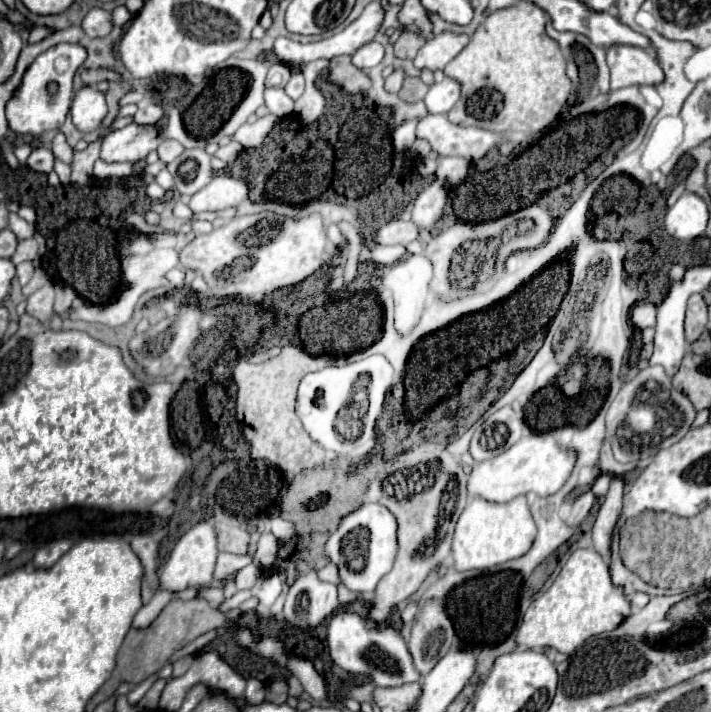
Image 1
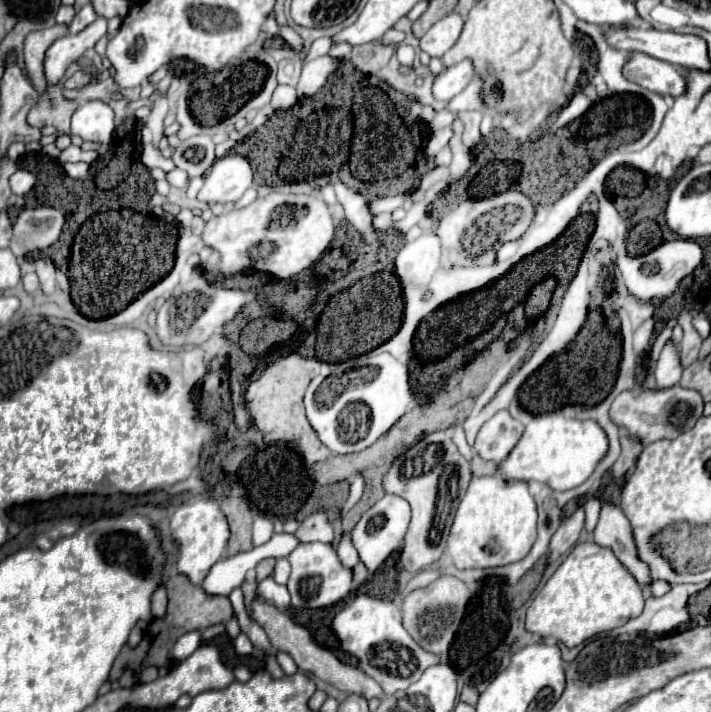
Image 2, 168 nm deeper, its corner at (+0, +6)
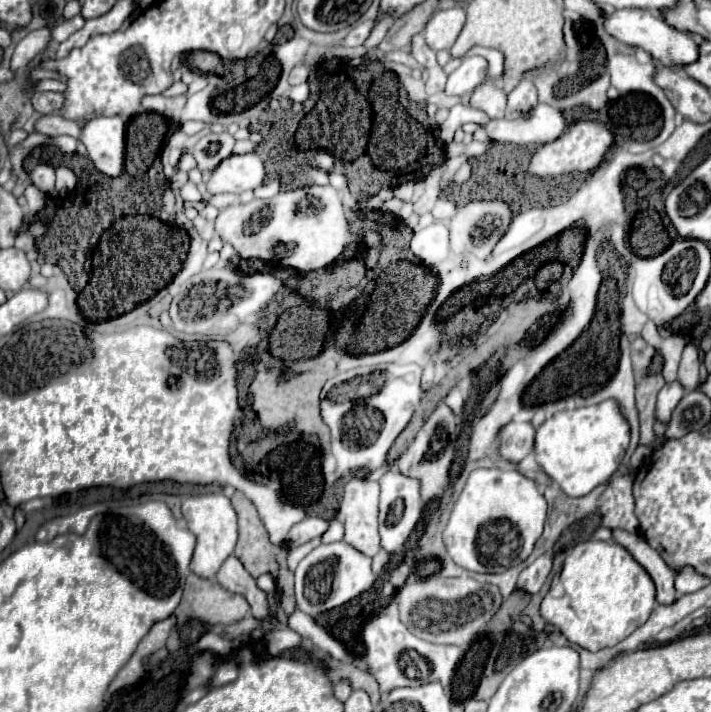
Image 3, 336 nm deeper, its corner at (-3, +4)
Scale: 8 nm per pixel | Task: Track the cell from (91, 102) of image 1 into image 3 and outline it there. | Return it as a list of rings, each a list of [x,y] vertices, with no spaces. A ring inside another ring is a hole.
[[[101,116],[87,122],[79,136],[95,168],[109,178],[123,174],[125,126],[125,120],[119,116]]]

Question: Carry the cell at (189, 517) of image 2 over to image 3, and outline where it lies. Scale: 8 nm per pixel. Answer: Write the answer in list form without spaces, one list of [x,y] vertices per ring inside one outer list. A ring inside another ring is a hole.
[[[217,492],[217,494],[201,494],[201,496],[187,496],[181,506],[183,518],[187,528],[195,534],[197,546],[191,560],[191,570],[201,578],[213,578],[227,556],[233,554],[237,542],[237,514],[231,506],[231,500]]]

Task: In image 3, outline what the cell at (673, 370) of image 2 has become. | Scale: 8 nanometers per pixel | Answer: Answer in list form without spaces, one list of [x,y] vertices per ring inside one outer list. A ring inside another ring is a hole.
[[[679,382],[673,384],[665,384],[657,396],[657,410],[655,410],[655,418],[663,424],[669,424],[669,418],[675,410],[675,406],[679,404],[679,400],[683,398],[685,390]]]

